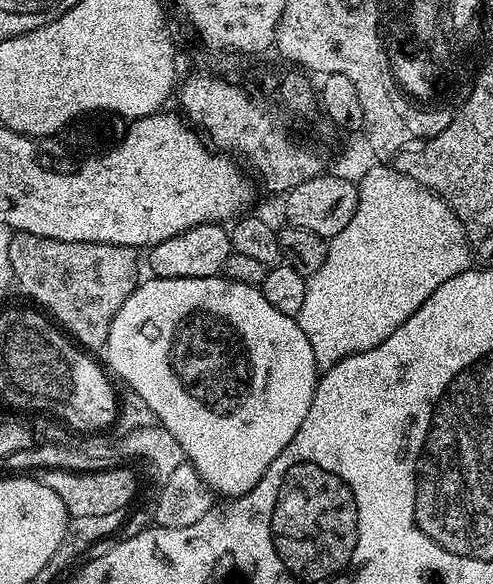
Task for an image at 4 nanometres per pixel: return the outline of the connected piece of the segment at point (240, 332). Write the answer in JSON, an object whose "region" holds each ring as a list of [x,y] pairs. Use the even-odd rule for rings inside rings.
{"region":[[[148,276],[141,281],[136,290],[118,308],[108,333],[107,369],[117,378],[124,378],[127,389],[133,394],[142,396],[153,410],[155,421],[170,432],[183,450],[183,457],[191,462],[194,469],[202,476],[202,480],[217,495],[225,494],[231,500],[248,494],[262,480],[266,468],[278,460],[282,448],[294,440],[294,432],[302,428],[302,420],[306,420],[306,412],[310,412],[310,400],[314,400],[314,392],[318,381],[318,367],[314,360],[314,348],[310,348],[310,340],[306,332],[302,332],[299,321],[291,314],[278,312],[270,300],[266,300],[263,289],[250,284],[238,284],[234,280],[217,276],[215,278],[158,278]]]}

